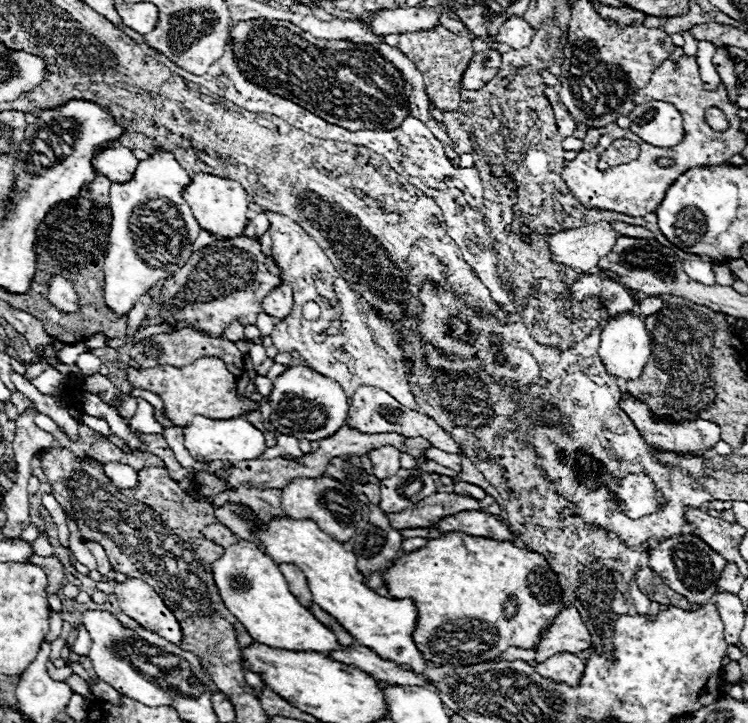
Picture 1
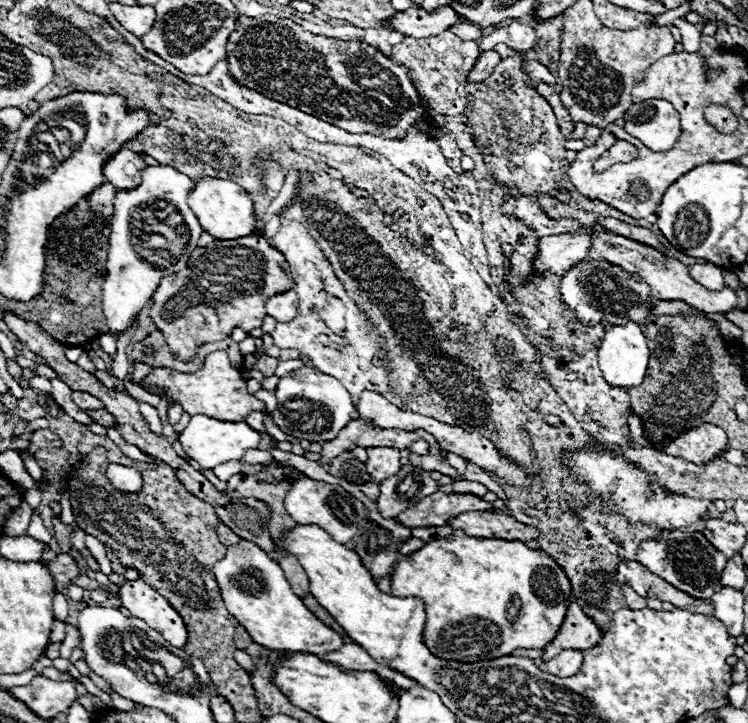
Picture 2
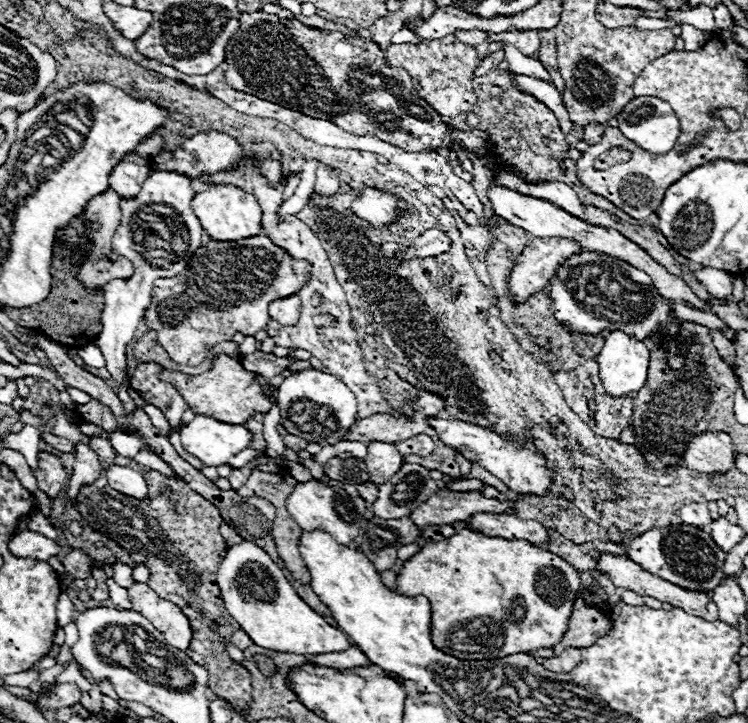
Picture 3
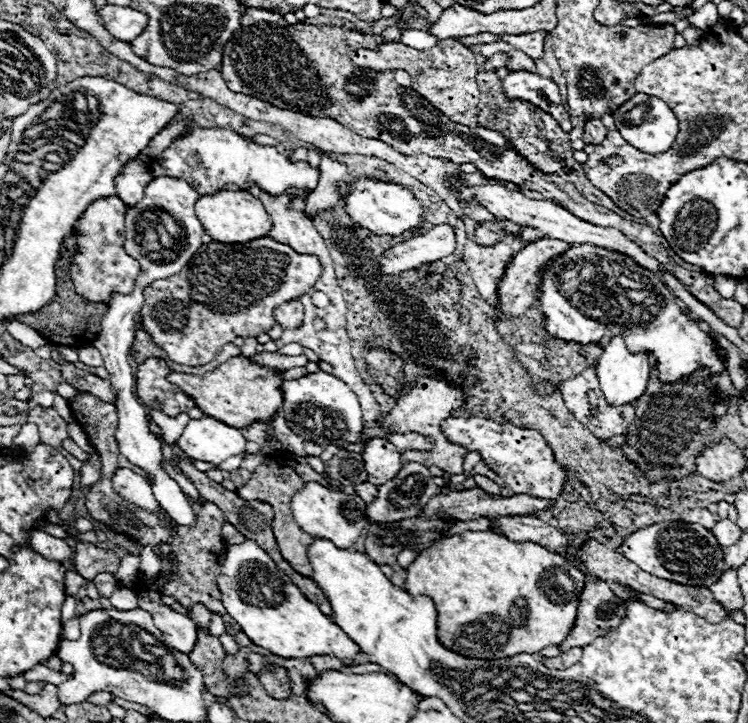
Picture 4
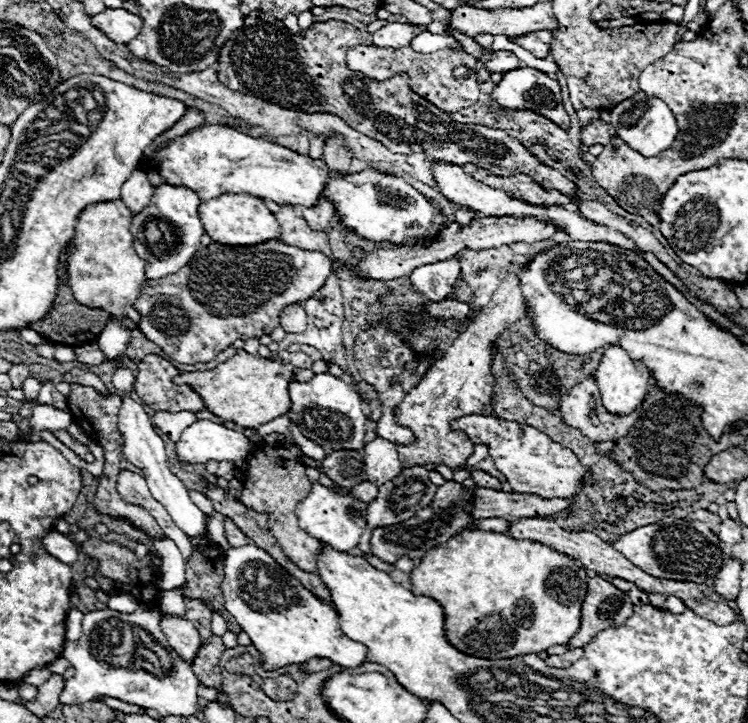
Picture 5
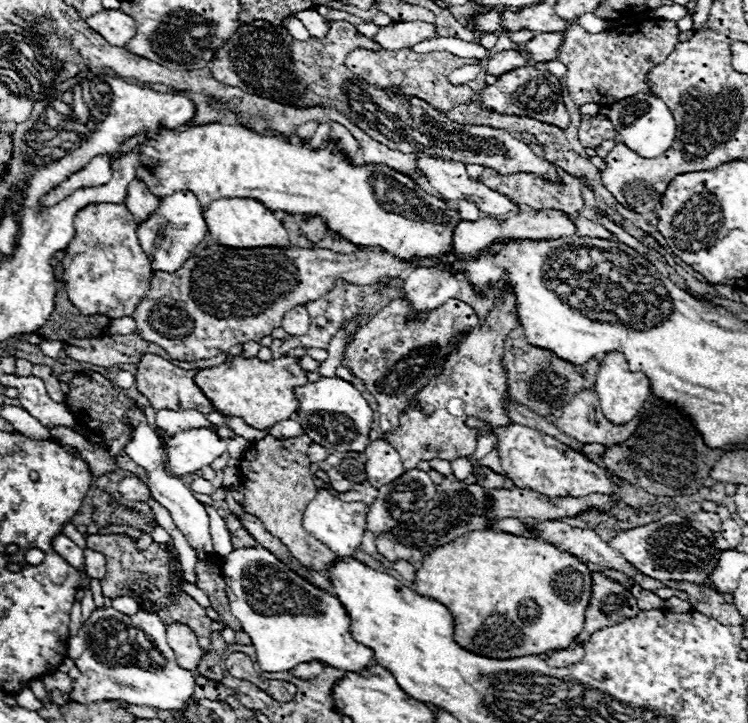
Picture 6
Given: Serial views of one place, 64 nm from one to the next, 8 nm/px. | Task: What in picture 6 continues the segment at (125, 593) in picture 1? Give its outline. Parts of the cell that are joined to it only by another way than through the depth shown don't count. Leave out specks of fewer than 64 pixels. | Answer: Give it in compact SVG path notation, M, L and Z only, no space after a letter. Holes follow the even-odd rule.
M170 624L166 626L168 632L168 644L174 650L178 664L190 672L196 672L196 666L202 658L202 648L198 646L198 638L196 634L186 626L186 624Z

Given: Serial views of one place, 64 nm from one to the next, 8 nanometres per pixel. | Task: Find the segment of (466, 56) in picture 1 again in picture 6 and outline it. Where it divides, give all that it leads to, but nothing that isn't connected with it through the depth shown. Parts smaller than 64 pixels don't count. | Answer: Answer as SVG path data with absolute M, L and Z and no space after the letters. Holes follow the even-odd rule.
M356 48L346 56L346 68L350 68L350 72L362 76L368 84L376 86L376 88L390 88L390 86L400 86L408 96L416 96L420 100L426 100L428 104L432 104L434 108L438 108L440 112L448 112L454 106L460 104L468 104L476 98L476 92L466 86L454 86L448 80L448 74L460 66L466 64L478 64L478 58L460 58L454 56L450 52L428 52L428 54L416 54L412 48L402 48L402 50L366 50L366 48Z

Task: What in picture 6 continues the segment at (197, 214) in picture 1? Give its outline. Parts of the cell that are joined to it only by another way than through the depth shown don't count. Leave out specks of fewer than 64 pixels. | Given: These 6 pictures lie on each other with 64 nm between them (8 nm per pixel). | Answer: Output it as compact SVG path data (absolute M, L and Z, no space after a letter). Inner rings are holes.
M220 198L214 200L202 214L208 224L210 240L218 244L226 244L234 248L260 248L260 246L288 248L290 246L284 226L274 218L272 210L264 208L264 204L254 198Z

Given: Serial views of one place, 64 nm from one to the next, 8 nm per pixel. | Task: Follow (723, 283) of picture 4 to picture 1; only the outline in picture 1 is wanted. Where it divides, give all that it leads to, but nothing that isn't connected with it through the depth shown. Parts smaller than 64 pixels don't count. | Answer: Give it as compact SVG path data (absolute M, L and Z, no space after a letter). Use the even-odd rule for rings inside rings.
M686 260L684 264L684 272L700 282L700 284L706 284L706 286L714 286L714 272L712 272L712 266L708 262L702 262L702 260Z

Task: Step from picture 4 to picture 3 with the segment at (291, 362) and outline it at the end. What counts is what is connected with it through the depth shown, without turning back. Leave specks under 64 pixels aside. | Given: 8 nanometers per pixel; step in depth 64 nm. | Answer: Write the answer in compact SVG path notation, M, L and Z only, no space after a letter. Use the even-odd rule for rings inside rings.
M256 350L254 354L248 354L248 356L242 356L242 366L250 372L258 372L262 374L264 378L274 378L276 374L280 374L290 362L290 358L276 358L274 354L266 354L266 352L260 352Z

